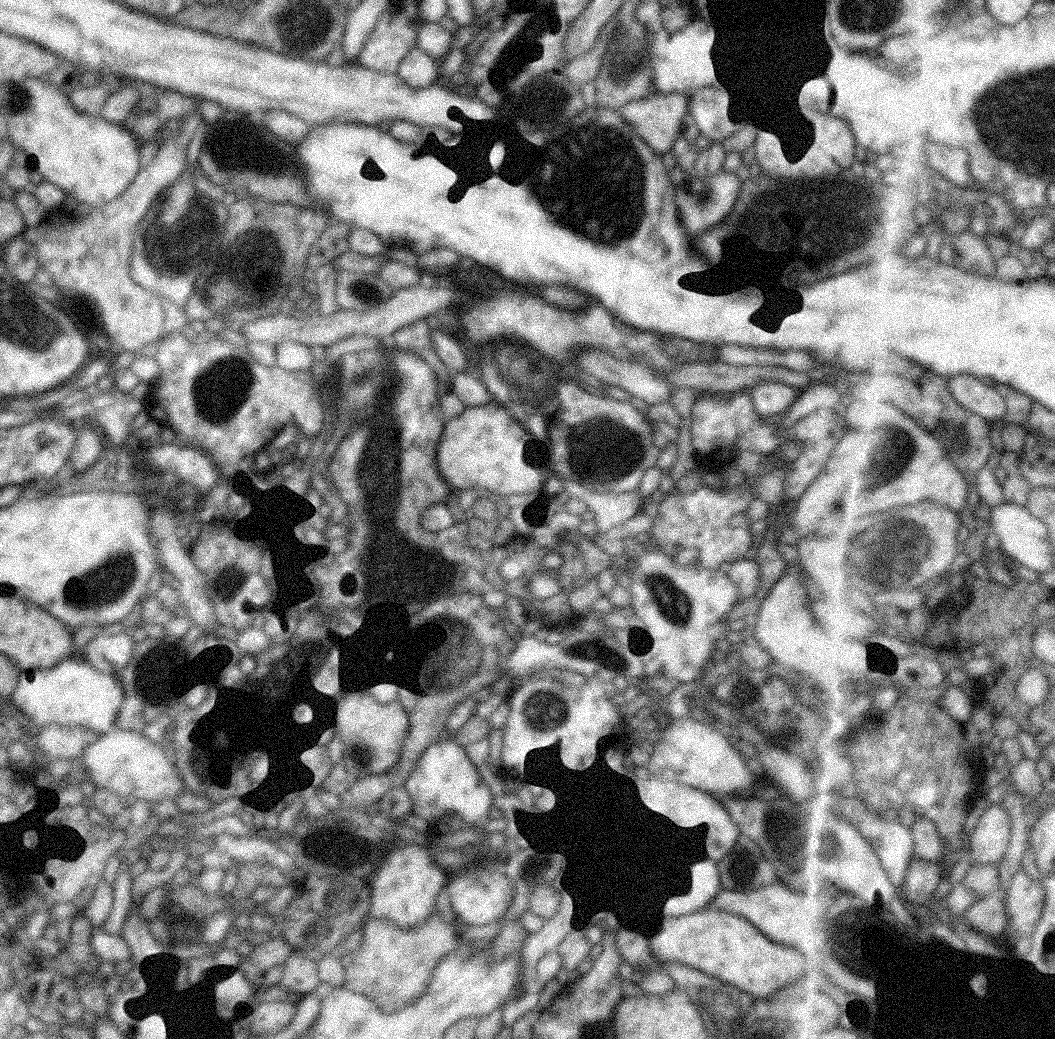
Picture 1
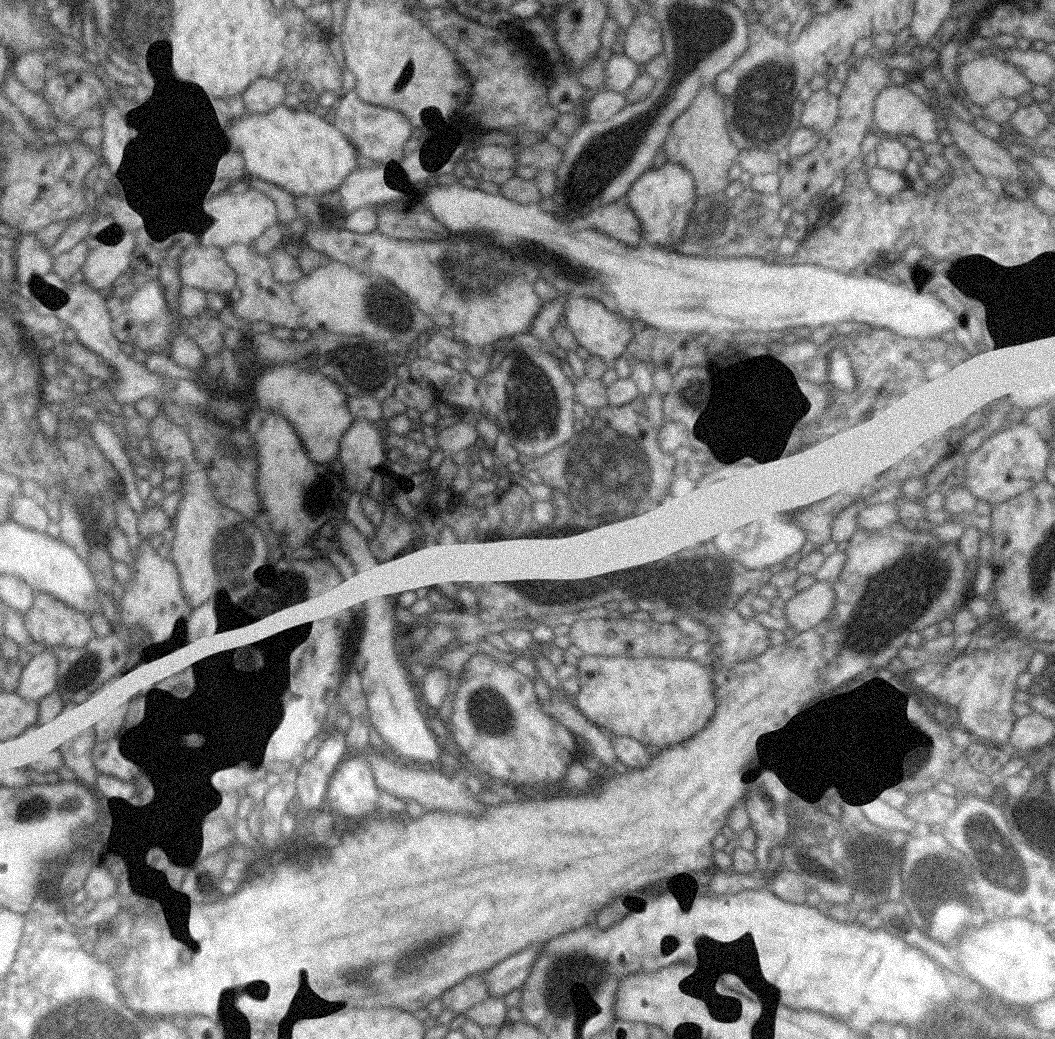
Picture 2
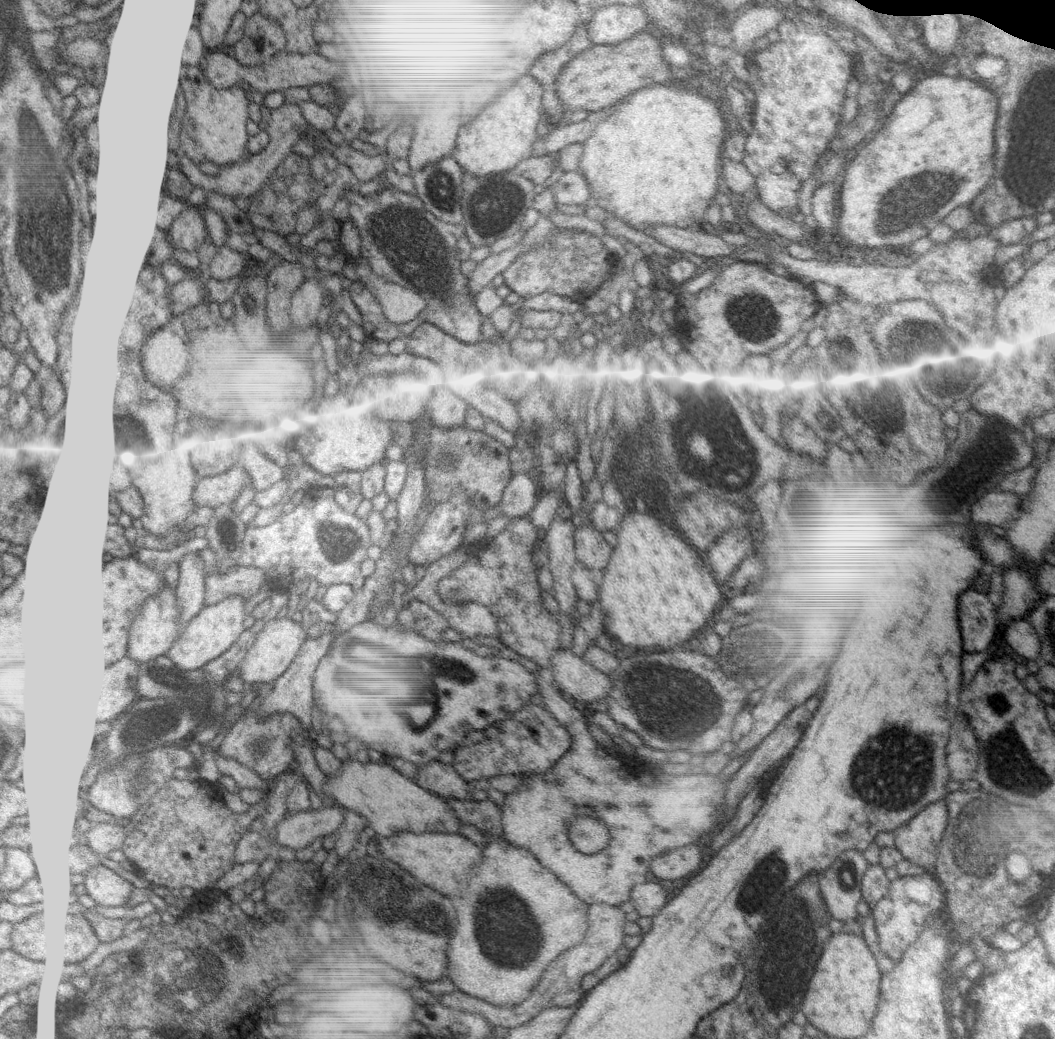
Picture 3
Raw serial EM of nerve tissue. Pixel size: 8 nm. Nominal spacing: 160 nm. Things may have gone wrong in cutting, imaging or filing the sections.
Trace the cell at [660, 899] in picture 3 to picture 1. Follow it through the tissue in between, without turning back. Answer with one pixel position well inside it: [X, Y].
[819, 395]

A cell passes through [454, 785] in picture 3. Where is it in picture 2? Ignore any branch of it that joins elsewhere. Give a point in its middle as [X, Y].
[364, 451]

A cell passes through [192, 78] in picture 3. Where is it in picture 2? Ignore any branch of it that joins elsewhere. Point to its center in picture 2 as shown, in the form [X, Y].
[895, 110]

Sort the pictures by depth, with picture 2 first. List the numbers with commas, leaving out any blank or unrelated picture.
2, 1, 3

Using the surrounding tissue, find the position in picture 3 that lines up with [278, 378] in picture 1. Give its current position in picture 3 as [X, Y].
[726, 356]

